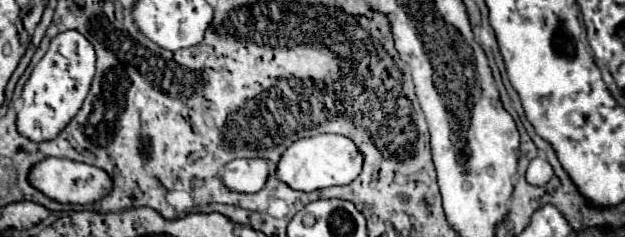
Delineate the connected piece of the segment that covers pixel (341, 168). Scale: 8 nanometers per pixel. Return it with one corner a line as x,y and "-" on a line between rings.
323,133
307,139
295,141
281,157
277,165
277,177
287,183
291,189
297,191
315,191
315,189
325,189
333,185
347,185
353,179
359,177
363,167
363,157
361,151
349,141
345,135
335,135
335,133

